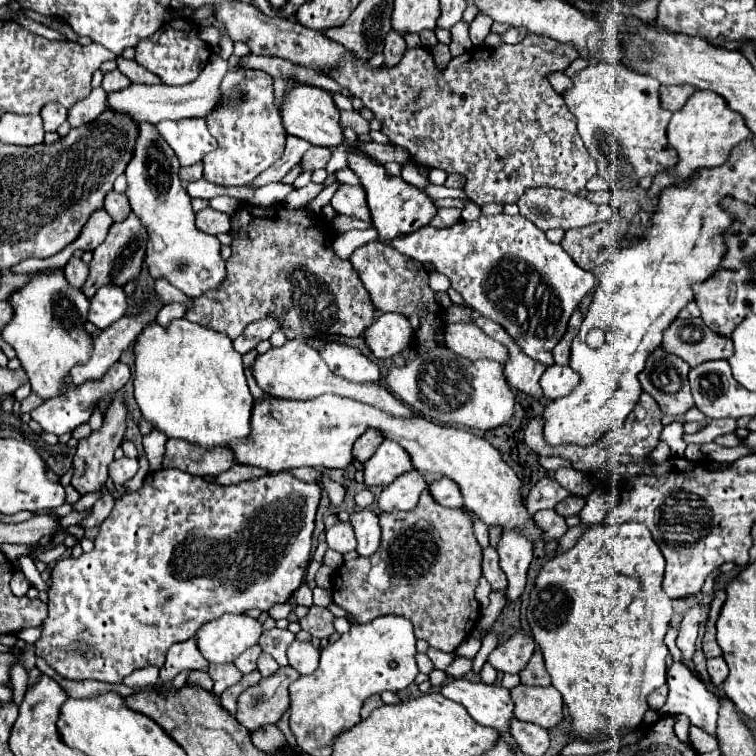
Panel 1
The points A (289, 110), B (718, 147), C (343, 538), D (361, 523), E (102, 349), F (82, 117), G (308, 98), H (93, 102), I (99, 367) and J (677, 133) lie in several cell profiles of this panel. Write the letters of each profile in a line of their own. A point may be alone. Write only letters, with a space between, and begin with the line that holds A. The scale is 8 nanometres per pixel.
A G
B J
C
D
E I
F H

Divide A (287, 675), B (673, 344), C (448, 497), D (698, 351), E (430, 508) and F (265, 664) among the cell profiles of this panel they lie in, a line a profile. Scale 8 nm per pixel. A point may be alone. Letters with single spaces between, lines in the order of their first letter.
A
B D
C
E
F

